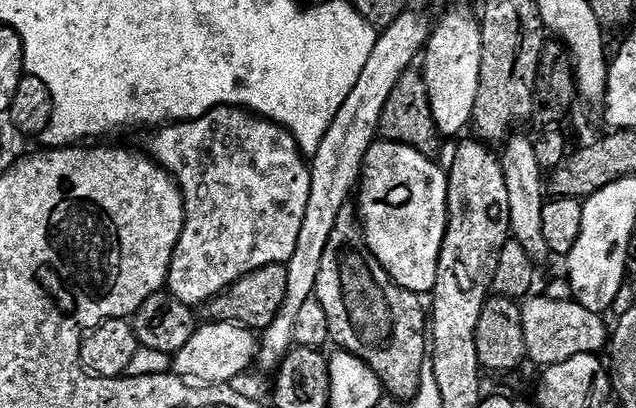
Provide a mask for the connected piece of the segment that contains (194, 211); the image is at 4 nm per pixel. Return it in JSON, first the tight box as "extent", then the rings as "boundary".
{"extent":[151,106,312,308],"boundary":[[[218,106],[210,113],[203,114],[200,118],[192,118],[189,122],[165,124],[153,134],[156,135],[152,138],[151,157],[171,174],[184,196],[184,227],[182,228],[182,236],[172,253],[172,263],[168,269],[166,283],[167,293],[182,300],[182,304],[200,308],[211,298],[219,296],[226,287],[233,286],[242,276],[248,275],[260,267],[285,265],[288,262],[297,247],[298,232],[302,232],[302,222],[306,220],[306,204],[310,204],[312,172],[306,161],[306,155],[298,148],[294,136],[287,128],[276,122],[269,122],[268,119],[261,118],[258,114],[241,110],[238,106]]]}

